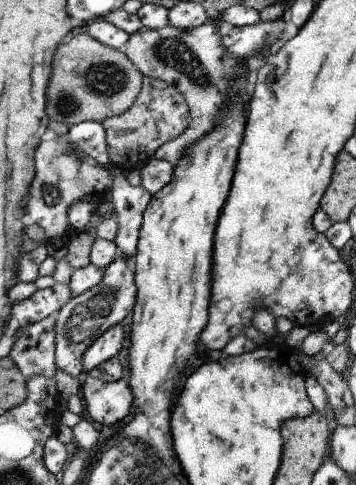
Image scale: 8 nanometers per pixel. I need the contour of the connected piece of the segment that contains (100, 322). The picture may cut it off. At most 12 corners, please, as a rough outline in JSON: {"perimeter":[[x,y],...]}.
{"perimeter":[[133,260],[56,318],[56,366],[77,378],[83,354],[135,306]]}

